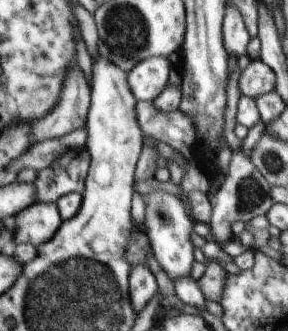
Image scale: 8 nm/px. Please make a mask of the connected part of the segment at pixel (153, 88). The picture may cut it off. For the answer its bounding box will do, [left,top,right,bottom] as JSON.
[127,57,171,101]

